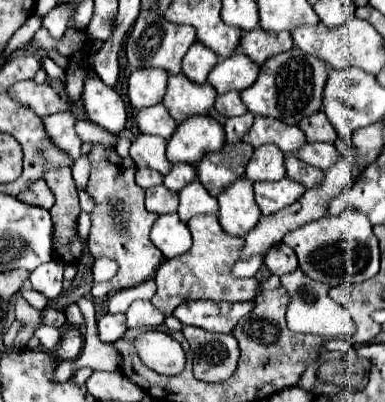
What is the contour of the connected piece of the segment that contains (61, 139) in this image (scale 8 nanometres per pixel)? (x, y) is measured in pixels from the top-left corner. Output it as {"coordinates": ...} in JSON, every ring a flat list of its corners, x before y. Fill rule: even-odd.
{"coordinates":[[71,111,69,113,55,113,55,115,49,115,49,117,43,117,43,123,45,123,45,131,49,133,51,141,59,149,63,149,65,153,69,153,75,159,81,155,83,141,75,133,77,119,75,119,75,115]]}

